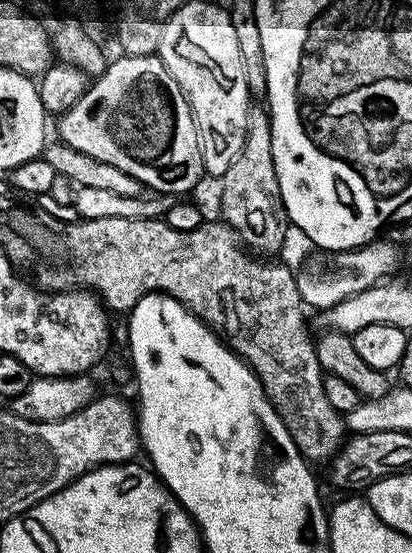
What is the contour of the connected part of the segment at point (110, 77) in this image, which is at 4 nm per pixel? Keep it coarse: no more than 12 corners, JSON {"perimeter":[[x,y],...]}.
{"perimeter":[[122,54],[57,139],[149,191],[204,176],[190,103],[156,54]]}

